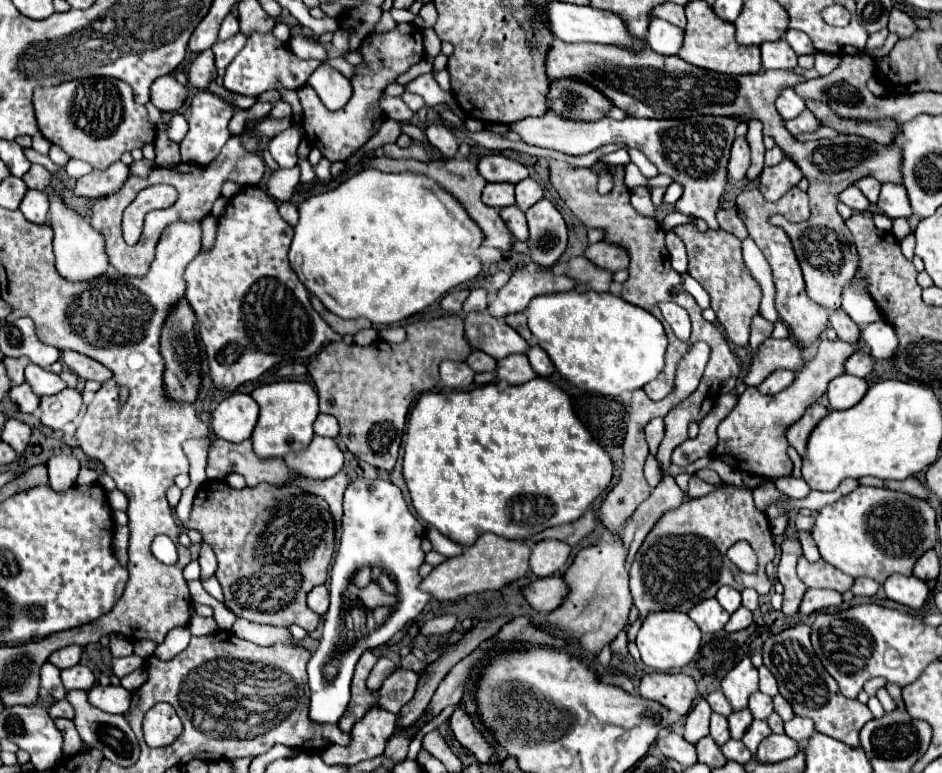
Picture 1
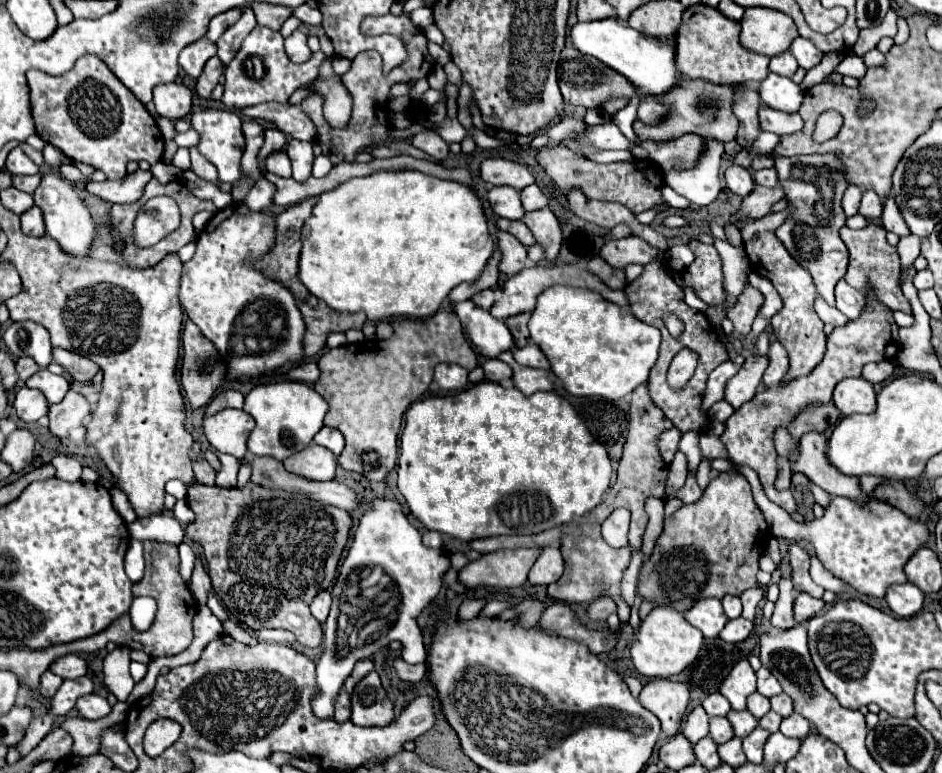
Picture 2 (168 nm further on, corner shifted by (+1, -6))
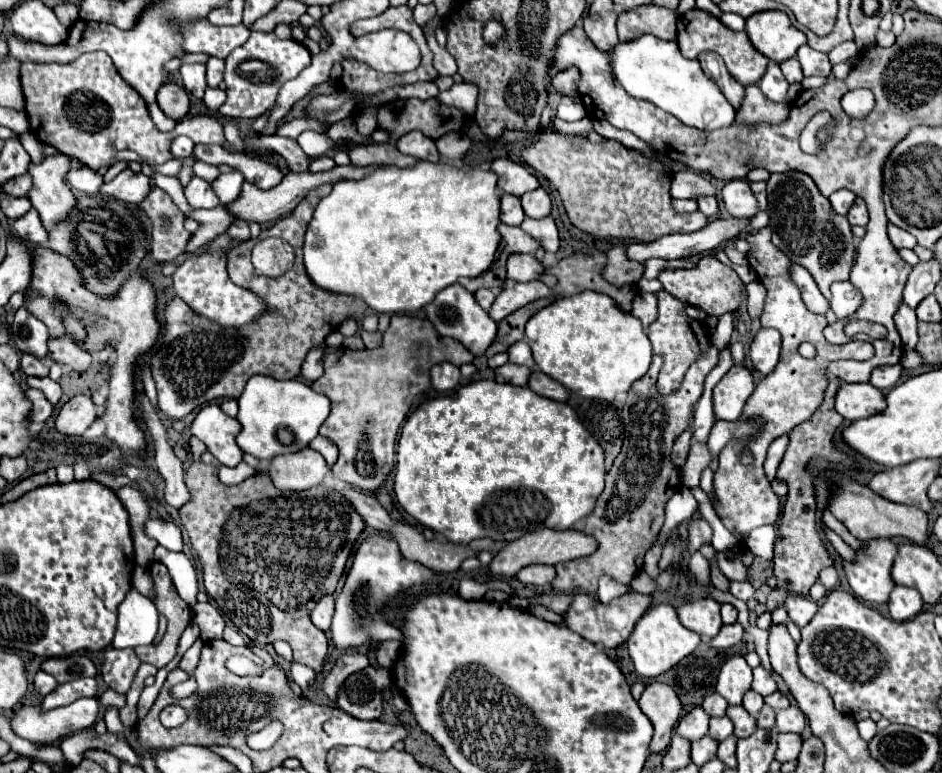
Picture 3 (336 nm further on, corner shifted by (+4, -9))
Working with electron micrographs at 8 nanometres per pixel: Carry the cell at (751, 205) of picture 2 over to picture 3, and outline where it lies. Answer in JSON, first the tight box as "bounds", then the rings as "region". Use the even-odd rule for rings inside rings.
{"bounds":[627,219,749,263],"region":[[[713,219],[707,227],[695,233],[671,233],[663,235],[651,243],[631,243],[627,253],[633,261],[645,263],[647,259],[679,259],[689,255],[703,255],[715,251],[721,243],[729,241],[741,229],[747,227],[749,221],[731,219]]]}

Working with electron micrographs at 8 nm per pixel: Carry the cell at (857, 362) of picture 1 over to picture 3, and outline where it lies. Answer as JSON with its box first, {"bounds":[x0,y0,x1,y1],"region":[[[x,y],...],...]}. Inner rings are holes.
{"bounds":[871,365,903,391],"region":[[[881,365],[879,369],[875,369],[871,373],[871,385],[887,391],[891,387],[895,387],[901,379],[901,373],[903,373],[903,367],[901,365]]]}

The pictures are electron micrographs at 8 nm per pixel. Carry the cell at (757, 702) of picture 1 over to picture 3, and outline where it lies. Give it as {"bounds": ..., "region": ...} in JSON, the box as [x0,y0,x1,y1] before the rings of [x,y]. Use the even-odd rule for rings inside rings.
{"bounds":[743,689,763,717],"region":[[[749,689],[749,691],[745,693],[745,697],[743,697],[743,707],[745,707],[753,717],[757,717],[757,715],[759,715],[759,709],[763,707],[763,697],[761,697],[759,693],[755,693],[753,689]]]}

